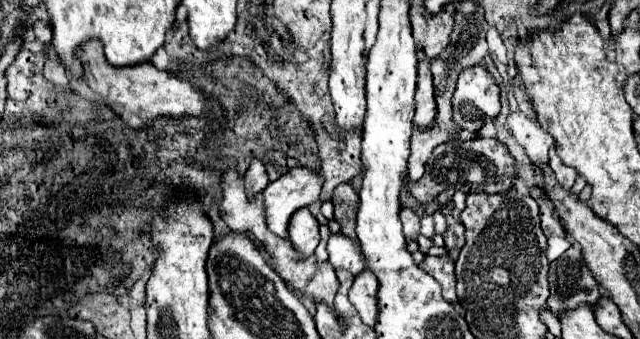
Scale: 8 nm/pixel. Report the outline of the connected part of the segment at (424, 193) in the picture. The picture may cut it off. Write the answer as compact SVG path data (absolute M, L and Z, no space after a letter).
M474 138L470 142L444 142L434 148L430 160L426 162L426 172L418 182L412 182L408 176L404 180L410 194L428 204L448 186L458 186L464 192L506 192L512 188L512 178L516 176L514 158L508 154L506 146L494 138Z

